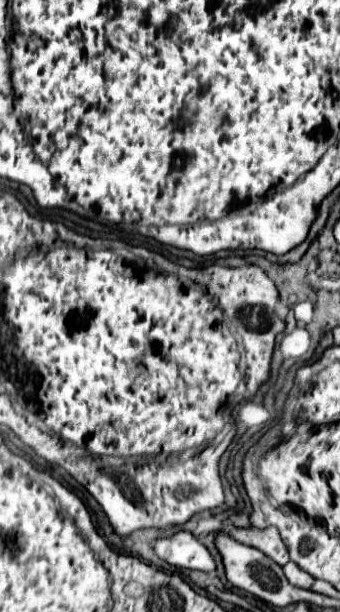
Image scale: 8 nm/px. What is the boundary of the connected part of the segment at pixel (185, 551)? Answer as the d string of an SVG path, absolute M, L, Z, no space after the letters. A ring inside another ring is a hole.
M174 532L166 538L156 538L152 542L152 548L158 558L172 566L190 568L190 570L214 570L214 560L204 544L200 544L190 532Z

